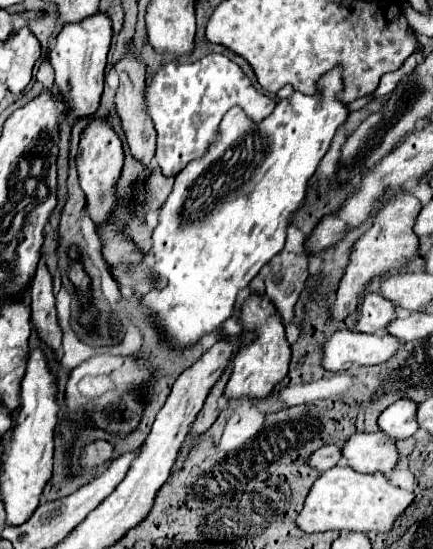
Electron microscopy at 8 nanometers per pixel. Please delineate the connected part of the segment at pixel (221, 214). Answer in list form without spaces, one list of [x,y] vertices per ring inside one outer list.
[[[333,67],[333,71],[327,71],[321,81],[317,83],[317,91],[313,95],[305,95],[305,93],[293,93],[291,97],[287,99],[281,99],[275,107],[275,111],[265,117],[259,125],[253,125],[249,123],[249,119],[245,119],[245,113],[239,109],[239,107],[233,107],[233,111],[229,111],[229,115],[225,115],[225,119],[221,121],[221,135],[219,139],[209,147],[209,151],[201,157],[201,159],[195,159],[191,161],[177,177],[175,177],[175,185],[173,185],[173,191],[171,195],[167,197],[165,205],[161,207],[161,215],[159,215],[159,223],[153,231],[153,267],[151,267],[151,275],[155,281],[159,279],[165,279],[167,285],[163,289],[157,289],[153,287],[147,295],[143,295],[139,299],[139,305],[145,307],[149,313],[151,313],[151,319],[153,319],[153,325],[157,327],[159,335],[161,335],[161,341],[165,347],[169,349],[189,349],[193,347],[195,343],[199,343],[199,339],[203,335],[209,335],[213,331],[217,331],[221,327],[221,323],[231,315],[233,311],[233,305],[235,305],[235,299],[237,299],[237,293],[241,289],[245,289],[251,279],[261,271],[261,267],[271,261],[285,245],[285,227],[289,223],[289,215],[293,211],[297,211],[301,207],[301,203],[305,201],[305,189],[307,189],[307,181],[313,177],[319,161],[323,159],[323,155],[327,153],[329,145],[331,145],[331,139],[335,137],[339,125],[345,123],[347,115],[349,115],[349,109],[347,109],[347,103],[341,103],[337,97],[341,93],[341,87],[345,87],[341,83],[341,67]]]

